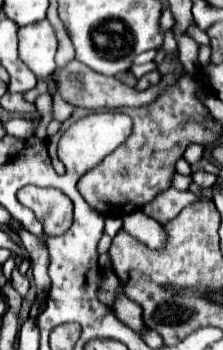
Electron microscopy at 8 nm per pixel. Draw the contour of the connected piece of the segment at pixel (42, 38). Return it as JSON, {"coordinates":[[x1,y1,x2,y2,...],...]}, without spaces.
{"coordinates":[[47,18,19,30,19,58,37,78,49,78,55,72,55,52,57,36]]}

